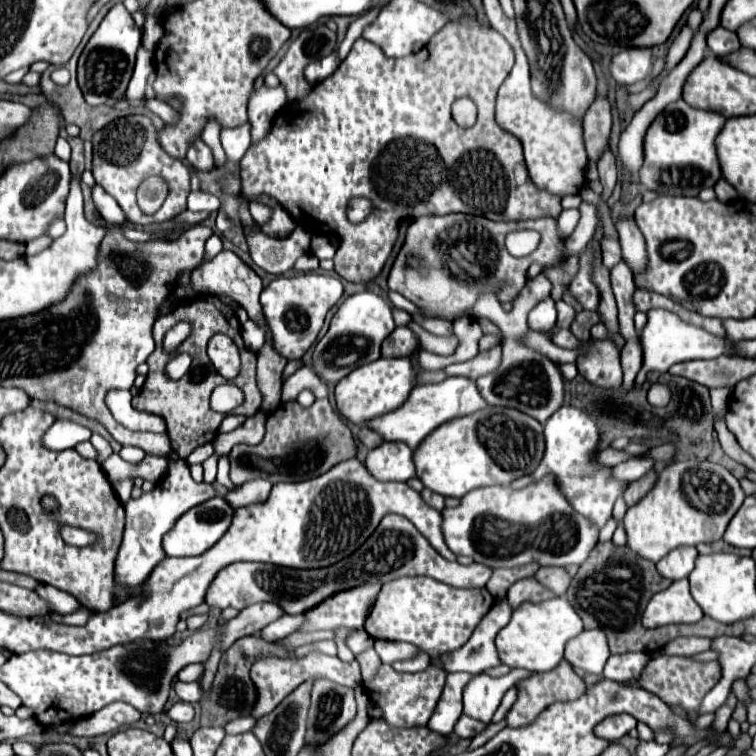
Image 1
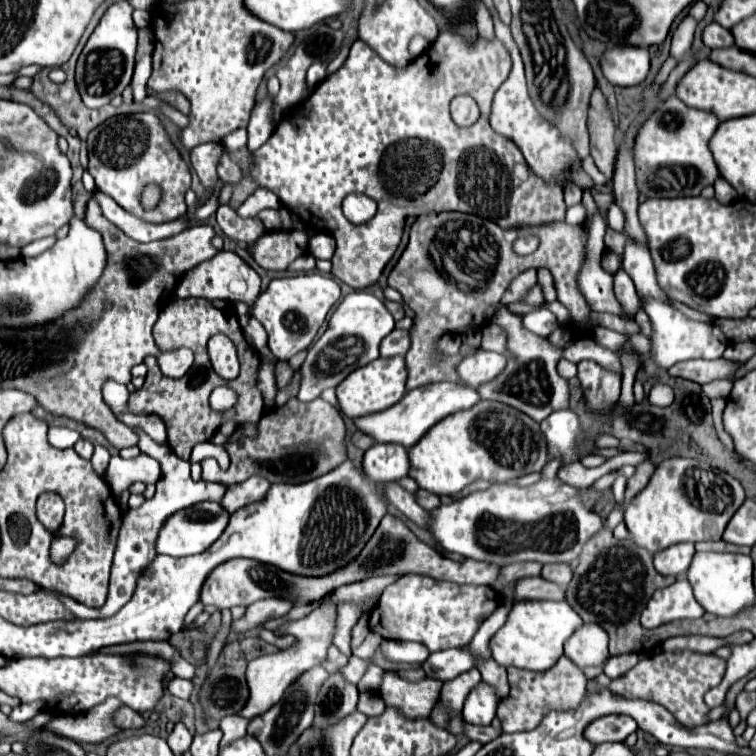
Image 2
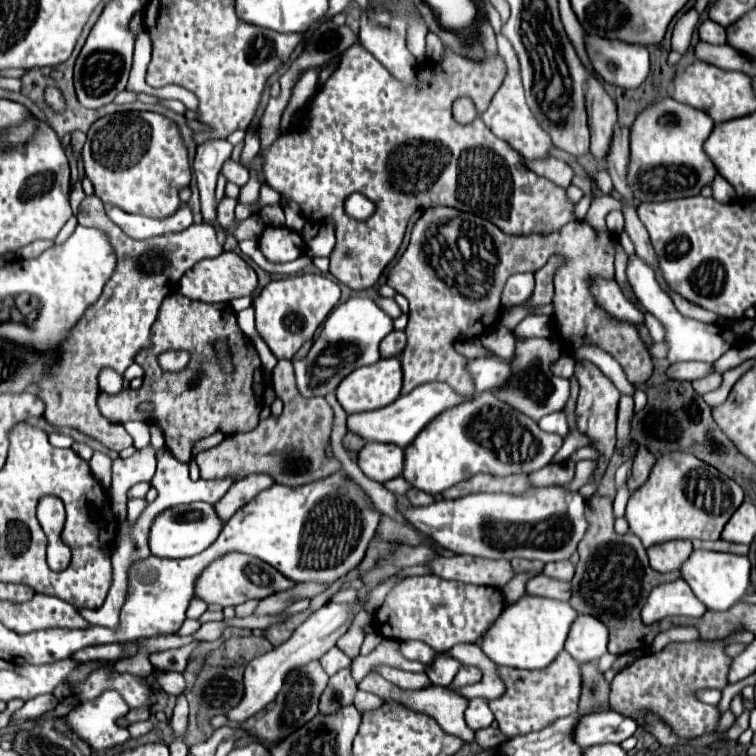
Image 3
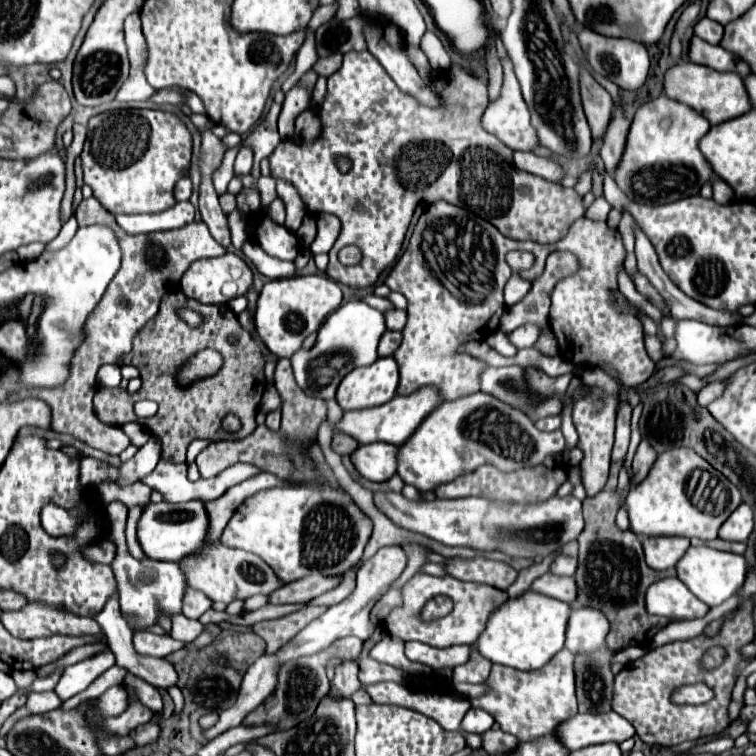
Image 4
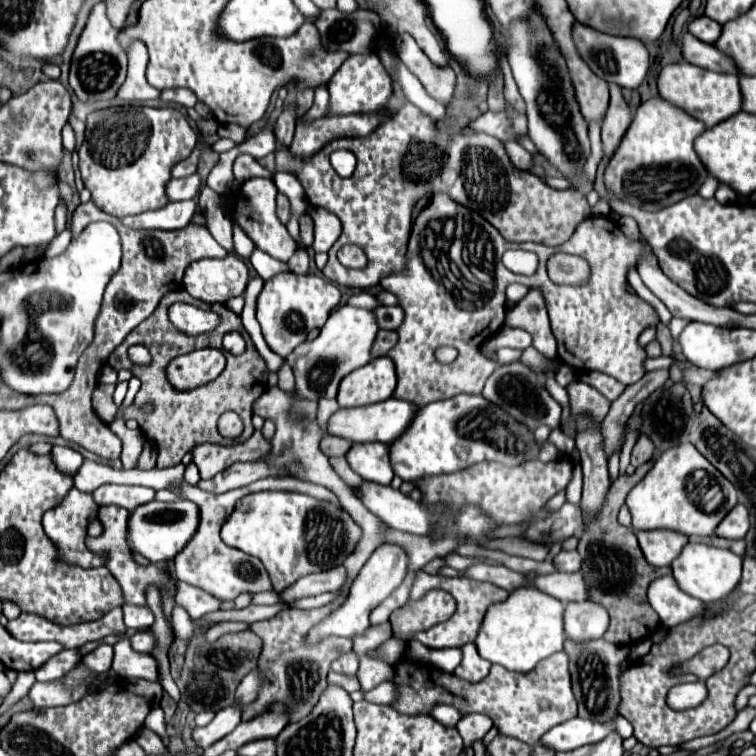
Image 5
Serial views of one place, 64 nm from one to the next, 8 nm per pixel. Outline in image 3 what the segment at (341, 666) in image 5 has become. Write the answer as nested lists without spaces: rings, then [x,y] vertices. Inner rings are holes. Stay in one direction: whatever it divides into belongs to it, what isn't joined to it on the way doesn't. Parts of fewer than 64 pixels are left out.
[[[350,668],[338,670],[330,678],[330,682],[320,698],[320,712],[336,712],[342,706],[350,706],[356,692],[358,692],[358,684],[352,678]]]

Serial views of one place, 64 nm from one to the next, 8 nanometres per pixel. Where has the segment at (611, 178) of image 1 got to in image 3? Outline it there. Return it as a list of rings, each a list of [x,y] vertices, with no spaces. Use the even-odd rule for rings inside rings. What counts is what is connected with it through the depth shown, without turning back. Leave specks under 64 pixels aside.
[[[590,78],[586,84],[586,112],[592,134],[590,152],[596,158],[606,160],[610,138],[616,128],[616,104],[596,78]]]

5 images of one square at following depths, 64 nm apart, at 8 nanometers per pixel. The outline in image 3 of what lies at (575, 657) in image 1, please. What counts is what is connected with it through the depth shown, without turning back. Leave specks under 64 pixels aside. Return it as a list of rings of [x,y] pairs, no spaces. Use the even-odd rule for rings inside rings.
[[[578,614],[570,628],[570,636],[566,638],[564,648],[582,664],[598,660],[602,654],[606,654],[606,644],[608,644],[606,624],[602,624],[602,620],[598,620],[596,616]]]

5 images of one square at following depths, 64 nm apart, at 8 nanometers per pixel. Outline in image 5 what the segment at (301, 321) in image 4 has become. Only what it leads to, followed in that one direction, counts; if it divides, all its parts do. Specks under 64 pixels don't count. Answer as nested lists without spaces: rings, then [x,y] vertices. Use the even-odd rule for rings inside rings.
[[[282,272],[266,280],[256,300],[256,320],[262,326],[262,334],[272,352],[286,358],[298,344],[302,344],[310,330],[322,328],[330,312],[340,304],[340,290],[318,276],[298,276],[294,272]]]

